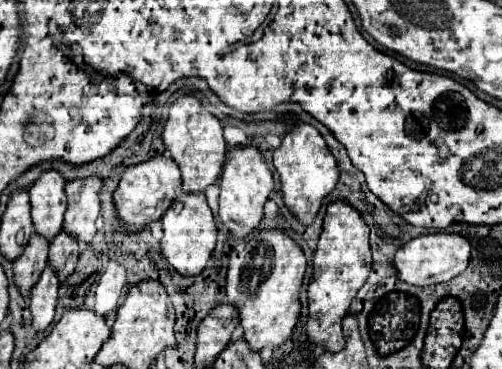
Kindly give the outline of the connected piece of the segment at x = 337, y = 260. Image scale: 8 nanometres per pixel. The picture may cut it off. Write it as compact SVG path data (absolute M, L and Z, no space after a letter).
M332 201L326 209L322 233L318 239L318 247L314 251L314 275L308 285L308 323L306 331L310 341L324 343L328 351L340 351L344 345L342 319L350 311L350 303L356 297L356 291L368 279L368 271L372 265L370 245L368 245L370 227L348 201Z

